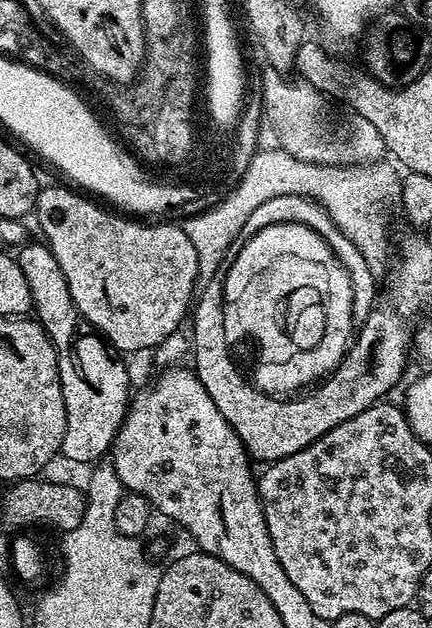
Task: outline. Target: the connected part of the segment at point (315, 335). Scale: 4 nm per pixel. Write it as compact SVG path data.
M302 220L297 223L277 223L257 231L257 235L253 235L249 243L241 247L241 255L233 259L233 267L225 270L222 282L228 338L238 343L242 337L251 336L259 348L255 370L249 373L255 388L272 397L286 398L326 378L339 366L353 340L353 330L357 325L353 317L353 288L337 255L310 224Z

